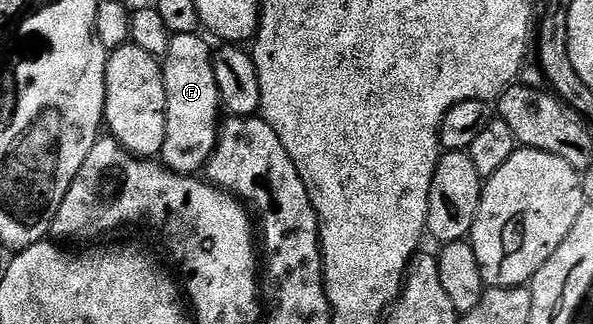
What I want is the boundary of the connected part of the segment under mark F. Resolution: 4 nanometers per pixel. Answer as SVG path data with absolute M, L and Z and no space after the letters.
M198 33L176 34L172 37L166 56L161 60L165 96L167 97L167 123L165 124L165 144L161 155L162 165L175 174L198 175L206 167L211 153L219 139L221 125L221 103L217 92L217 76L213 76L212 47L207 47L208 39L199 38Z

